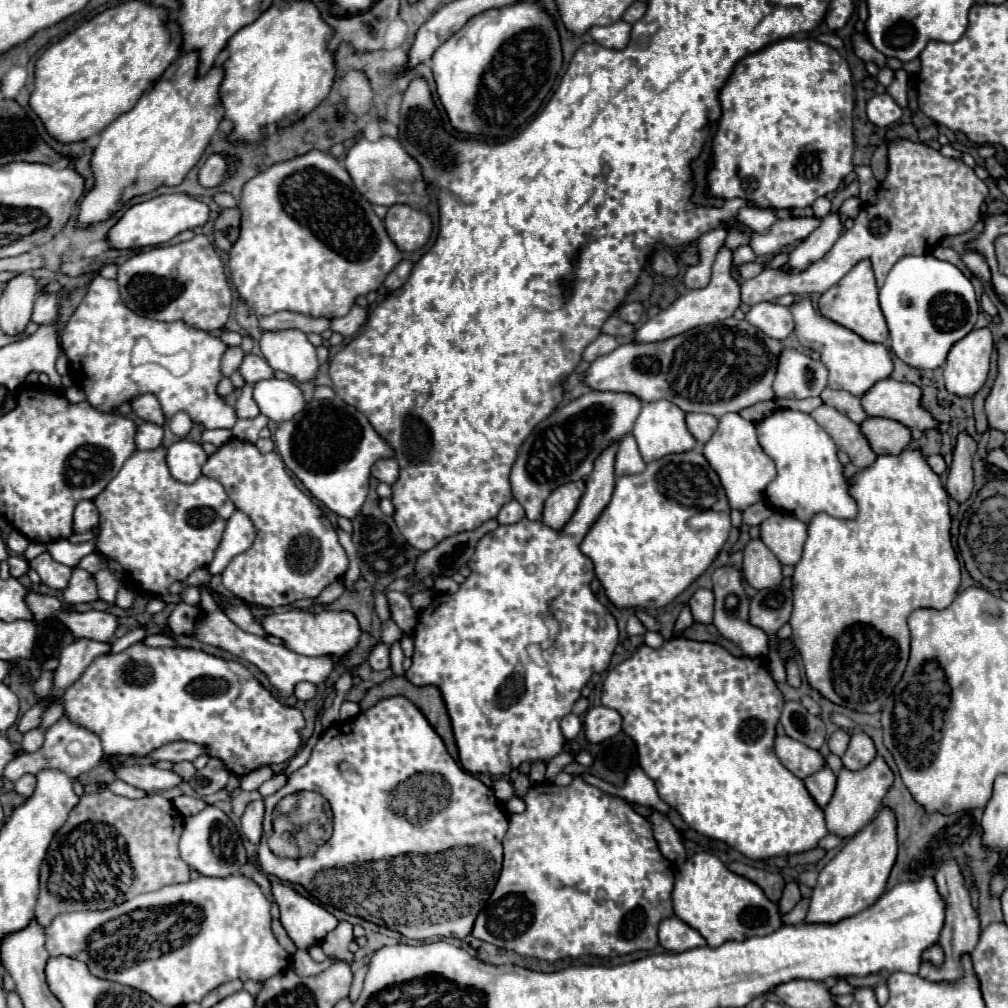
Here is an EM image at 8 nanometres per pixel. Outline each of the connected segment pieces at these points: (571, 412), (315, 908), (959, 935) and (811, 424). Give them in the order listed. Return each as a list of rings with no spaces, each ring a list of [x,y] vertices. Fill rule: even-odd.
[[[589,391],[583,397],[559,407],[541,421],[519,449],[519,457],[511,469],[513,497],[523,505],[527,519],[541,519],[543,503],[555,485],[581,481],[593,471],[597,455],[615,439],[633,429],[641,411],[641,401],[629,393]]]
[[[273,885],[273,897],[281,911],[281,925],[297,949],[319,945],[339,923],[327,909],[301,897],[291,887]]]
[[[949,861],[945,865],[941,865],[937,869],[935,875],[935,883],[939,887],[939,895],[943,895],[943,903],[947,903],[947,915],[945,915],[945,925],[939,937],[939,943],[945,949],[945,963],[941,967],[933,967],[931,963],[921,963],[921,971],[919,975],[923,975],[923,979],[931,979],[933,983],[955,983],[963,977],[963,955],[965,953],[973,953],[975,943],[979,943],[979,935],[981,935],[981,923],[979,923],[979,915],[971,905],[971,895],[965,889],[963,883],[963,875],[957,867],[955,861]]]
[[[777,409],[757,425],[757,435],[763,451],[777,465],[777,477],[767,487],[771,507],[787,511],[803,523],[817,513],[827,513],[837,519],[855,519],[855,499],[851,499],[851,491],[847,491],[845,467],[837,459],[835,441],[807,413]]]

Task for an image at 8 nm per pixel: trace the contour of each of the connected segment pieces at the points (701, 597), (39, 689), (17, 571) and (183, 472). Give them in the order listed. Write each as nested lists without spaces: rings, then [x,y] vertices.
[[[697,589],[693,597],[689,599],[689,607],[693,613],[693,619],[697,623],[711,623],[713,621],[713,591],[711,589]]]
[[[45,671],[37,681],[35,681],[35,685],[33,685],[33,689],[35,689],[35,695],[39,697],[39,699],[43,699],[43,697],[49,697],[49,691],[51,691],[51,683],[53,683],[53,673],[51,671]]]
[[[11,555],[7,559],[7,563],[11,567],[11,577],[15,577],[15,579],[19,579],[21,575],[25,575],[29,571],[29,563],[23,557],[19,557],[19,555]]]
[[[181,439],[173,443],[167,451],[167,465],[171,475],[177,481],[193,483],[201,477],[201,467],[207,461],[207,455],[201,447],[201,443],[195,443],[191,439]]]

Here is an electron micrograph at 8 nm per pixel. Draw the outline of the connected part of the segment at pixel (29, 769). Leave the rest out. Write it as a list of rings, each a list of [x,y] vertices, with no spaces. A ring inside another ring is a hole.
[[[63,715],[57,723],[53,723],[45,731],[43,747],[37,753],[15,757],[5,767],[3,777],[7,777],[9,781],[17,781],[25,773],[39,773],[43,769],[59,769],[59,771],[67,773],[69,777],[77,777],[77,775],[89,773],[91,769],[95,769],[95,767],[99,767],[103,763],[111,763],[111,757],[107,757],[103,753],[101,739],[93,731],[87,731],[85,727],[79,727],[79,723],[71,723],[71,719],[67,719],[67,715]]]

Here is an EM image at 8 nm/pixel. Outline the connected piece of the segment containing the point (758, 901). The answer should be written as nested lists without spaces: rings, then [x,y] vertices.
[[[712,852],[696,853],[679,867],[675,875],[673,909],[681,921],[705,937],[709,947],[719,947],[725,941],[743,941],[755,935],[769,935],[781,927],[779,909],[763,895],[761,887],[731,873]]]

